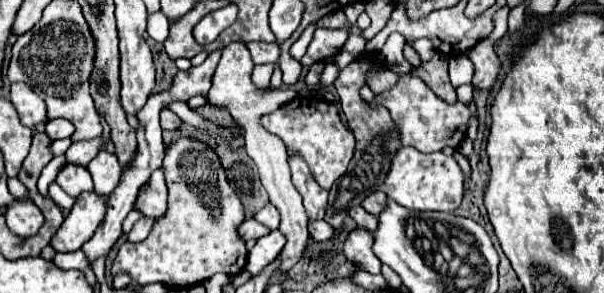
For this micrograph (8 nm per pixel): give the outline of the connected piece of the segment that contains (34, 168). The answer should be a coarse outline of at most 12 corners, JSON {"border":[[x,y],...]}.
{"border":[[35,133],[19,179],[37,183],[41,169],[53,159],[47,133]]}

